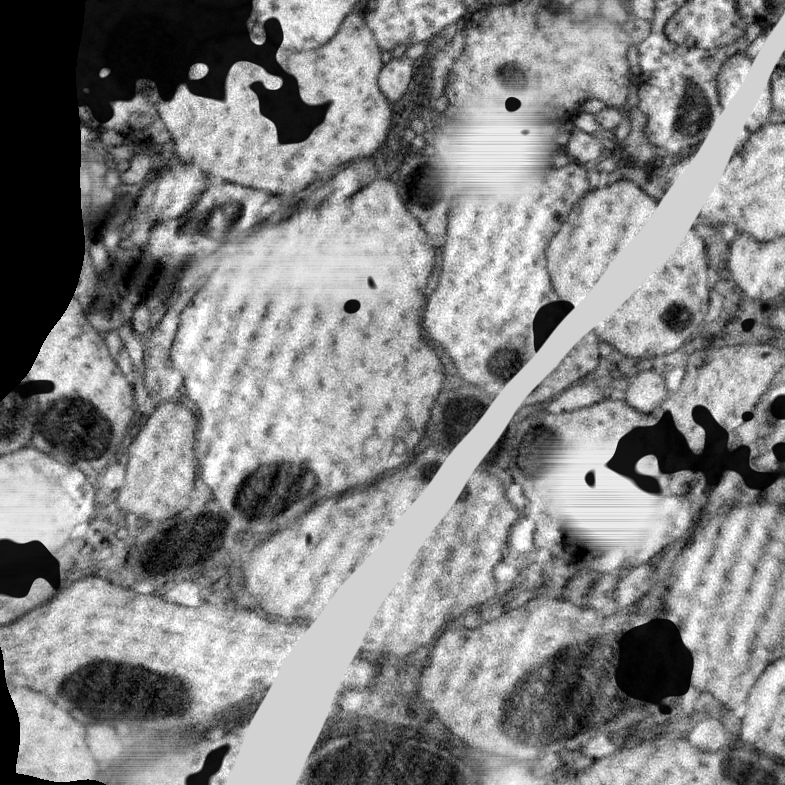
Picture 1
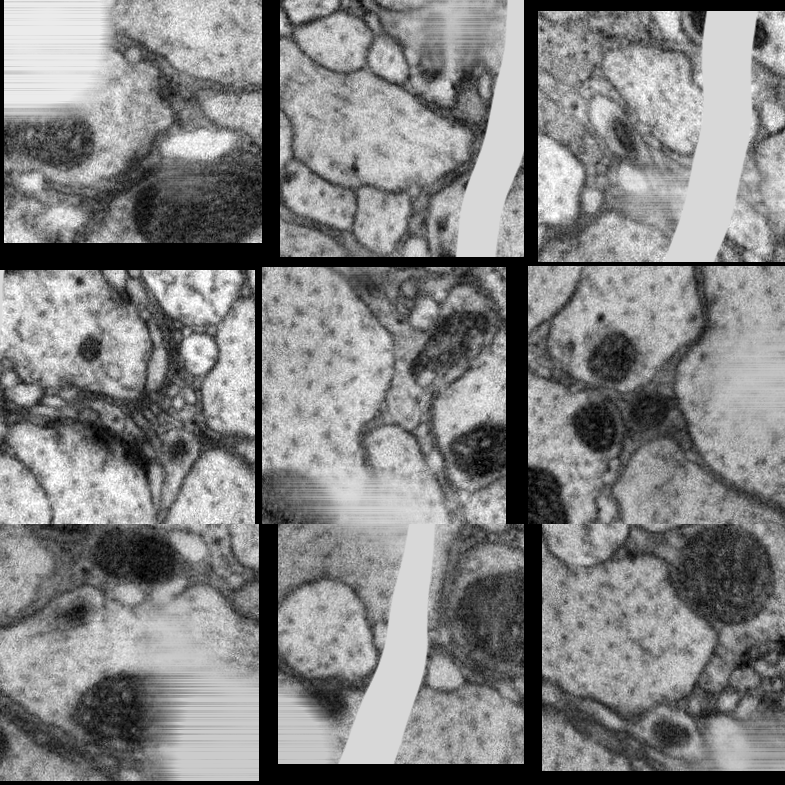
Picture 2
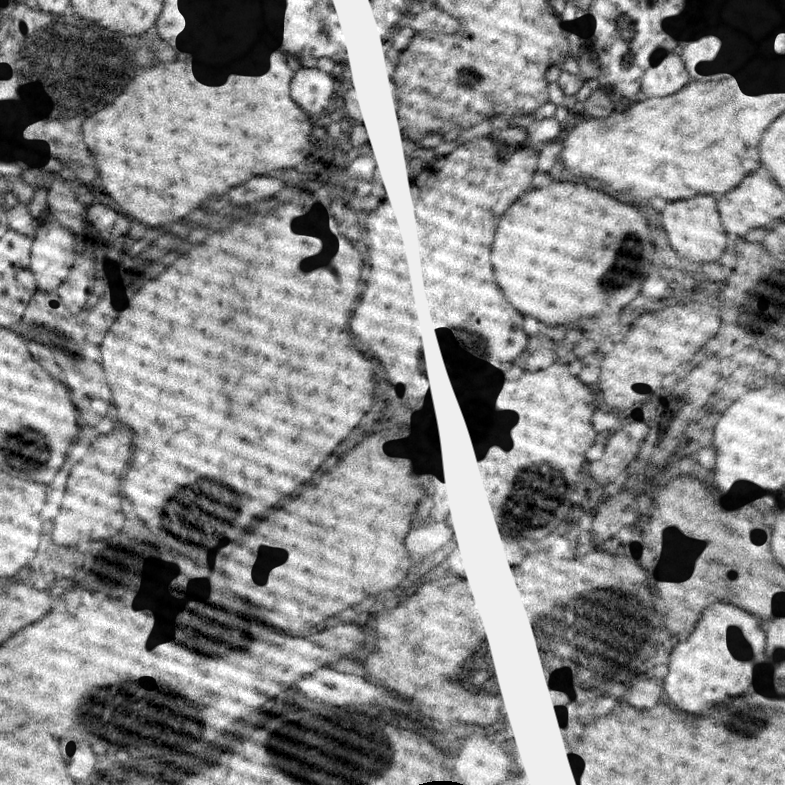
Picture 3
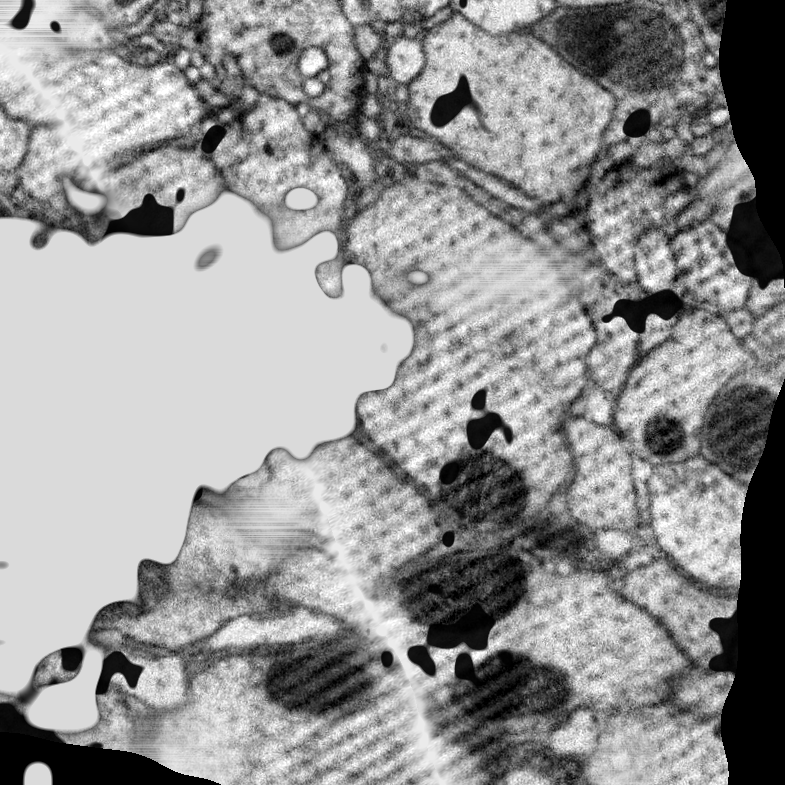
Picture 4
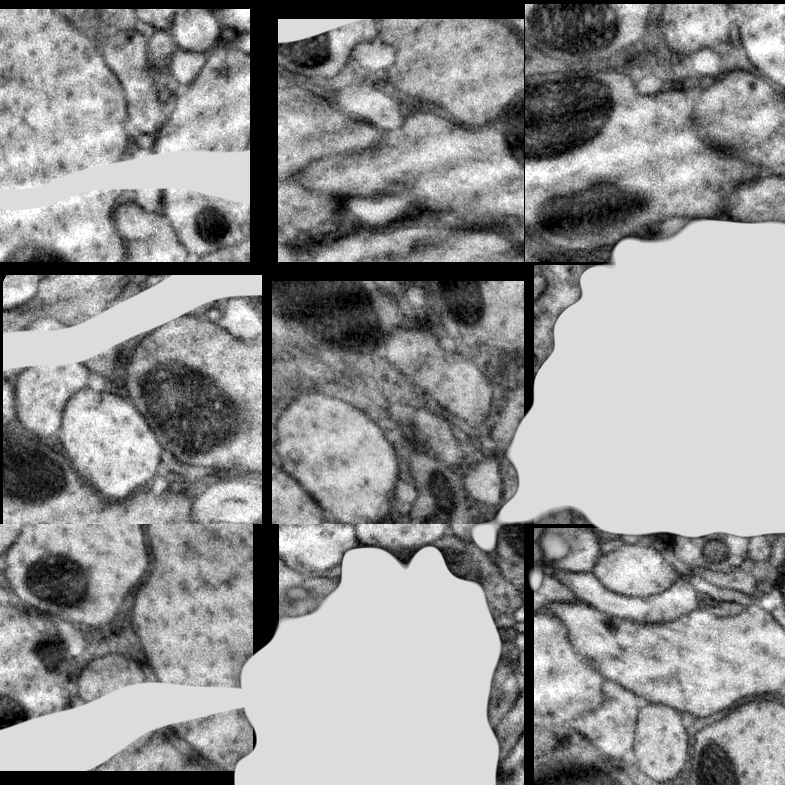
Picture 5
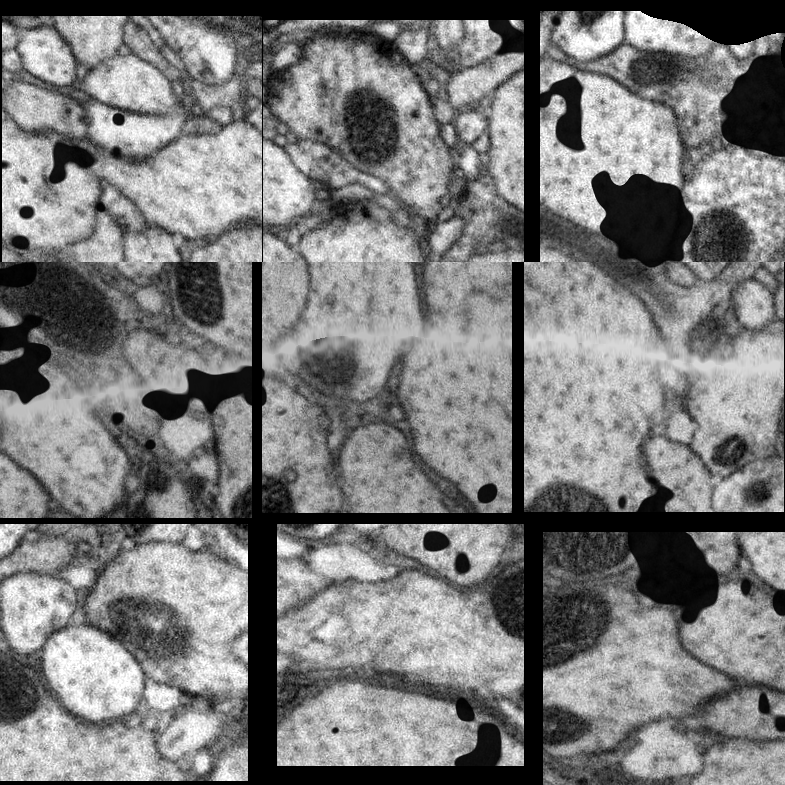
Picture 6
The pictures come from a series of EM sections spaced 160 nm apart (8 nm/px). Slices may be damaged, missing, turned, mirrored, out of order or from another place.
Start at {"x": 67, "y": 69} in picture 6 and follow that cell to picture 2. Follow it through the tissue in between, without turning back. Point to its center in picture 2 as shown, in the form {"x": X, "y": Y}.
{"x": 310, "y": 0}

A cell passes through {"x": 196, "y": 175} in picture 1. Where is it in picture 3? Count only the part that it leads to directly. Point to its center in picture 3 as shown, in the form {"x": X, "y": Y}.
{"x": 54, "y": 252}

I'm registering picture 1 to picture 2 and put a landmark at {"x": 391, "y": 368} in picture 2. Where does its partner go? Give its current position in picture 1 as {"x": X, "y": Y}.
{"x": 171, "y": 354}

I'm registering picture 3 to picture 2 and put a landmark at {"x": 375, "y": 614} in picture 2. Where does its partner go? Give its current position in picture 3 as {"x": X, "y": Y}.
{"x": 678, "y": 636}

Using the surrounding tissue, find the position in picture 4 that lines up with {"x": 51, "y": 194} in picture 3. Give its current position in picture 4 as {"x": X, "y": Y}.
{"x": 649, "y": 171}

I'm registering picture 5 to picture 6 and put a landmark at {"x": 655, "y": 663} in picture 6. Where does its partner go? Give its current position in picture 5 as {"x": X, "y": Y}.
{"x": 648, "y": 151}

